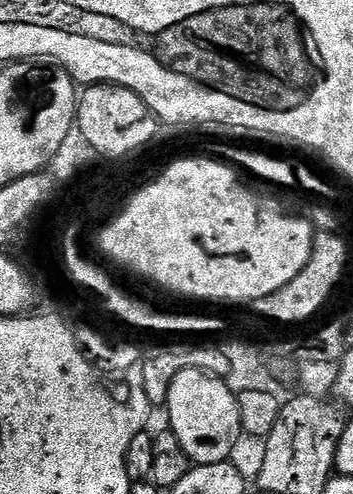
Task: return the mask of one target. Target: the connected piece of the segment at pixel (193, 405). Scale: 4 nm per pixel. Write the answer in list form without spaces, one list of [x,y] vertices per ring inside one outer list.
[[[183,370],[183,374],[175,374],[167,411],[168,427],[175,438],[179,438],[179,446],[187,450],[193,464],[214,464],[229,460],[237,439],[242,439],[237,394],[228,388],[224,379],[211,376],[208,372]]]

